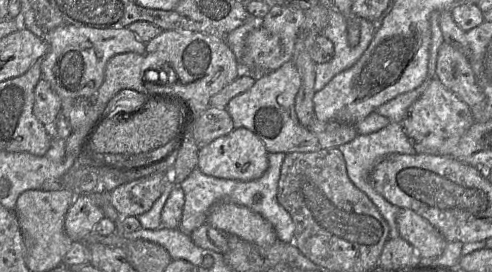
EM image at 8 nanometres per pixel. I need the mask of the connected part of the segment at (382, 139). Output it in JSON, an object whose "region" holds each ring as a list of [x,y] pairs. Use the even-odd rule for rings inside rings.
{"region":[[[389,123],[386,127],[377,132],[368,135],[359,134],[354,140],[339,146],[338,149],[343,154],[349,179],[359,190],[368,196],[368,198],[378,208],[383,218],[387,221],[390,228],[389,238],[393,239],[398,237],[399,232],[396,220],[400,208],[388,202],[374,189],[370,182],[370,174],[377,163],[384,156],[389,154],[416,154],[416,151],[412,145],[412,141],[405,133],[402,124]]]}

